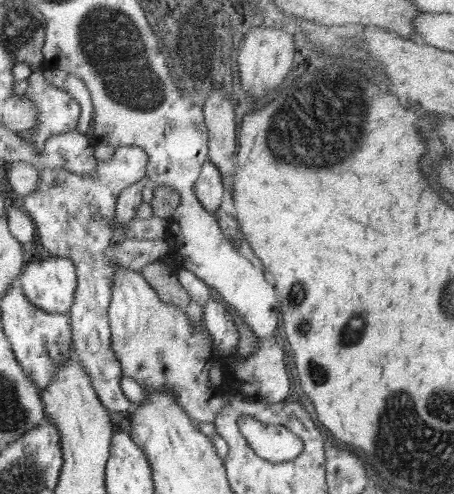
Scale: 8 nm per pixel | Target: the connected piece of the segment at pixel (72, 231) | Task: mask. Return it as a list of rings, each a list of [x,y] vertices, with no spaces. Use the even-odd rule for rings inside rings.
[[[123,146],[116,149],[109,162],[97,161],[94,175],[73,173],[64,167],[41,169],[40,188],[24,198],[24,207],[35,220],[41,245],[51,256],[71,258],[78,268],[78,290],[69,312],[74,332],[73,349],[87,368],[97,395],[109,411],[133,413],[137,405],[131,402],[122,388],[122,363],[112,347],[110,305],[113,298],[114,275],[121,268],[141,270],[152,261],[172,255],[169,245],[161,239],[155,249],[127,247],[127,243],[114,242],[114,232],[108,221],[116,217],[116,206],[123,190],[141,182],[151,167],[146,149]],[[101,214],[99,221],[94,215]]]

